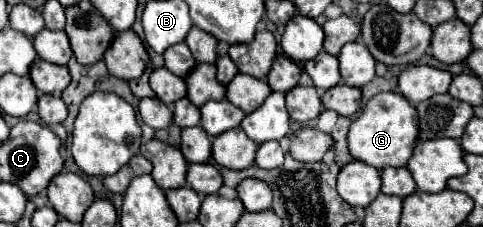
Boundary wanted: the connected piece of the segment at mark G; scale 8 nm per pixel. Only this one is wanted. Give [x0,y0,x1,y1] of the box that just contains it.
[348,91,418,171]

